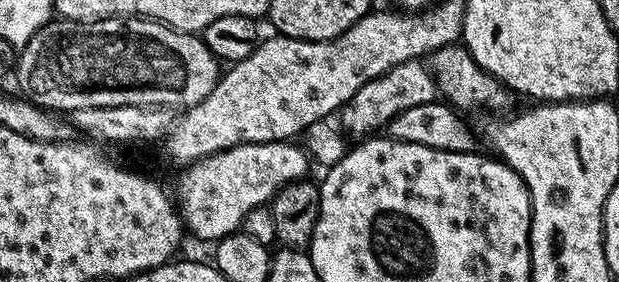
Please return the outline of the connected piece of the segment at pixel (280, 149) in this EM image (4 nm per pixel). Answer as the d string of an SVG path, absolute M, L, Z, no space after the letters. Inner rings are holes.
M294 142L241 144L185 165L178 176L176 207L189 235L217 242L241 229L248 210L269 205L281 188L301 181L310 166L310 156Z

